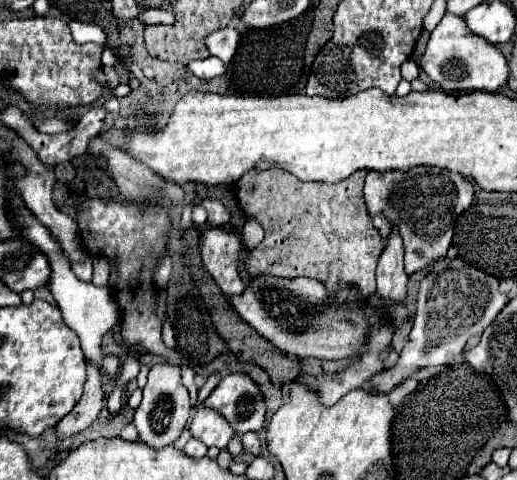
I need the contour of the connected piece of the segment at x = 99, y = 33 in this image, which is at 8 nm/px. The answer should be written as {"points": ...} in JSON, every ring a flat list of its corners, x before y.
{"points":[[69,21,69,29,73,35,73,41,83,45,83,43,95,43,95,45,105,45,105,33,101,27,97,25,89,25,83,21]]}

